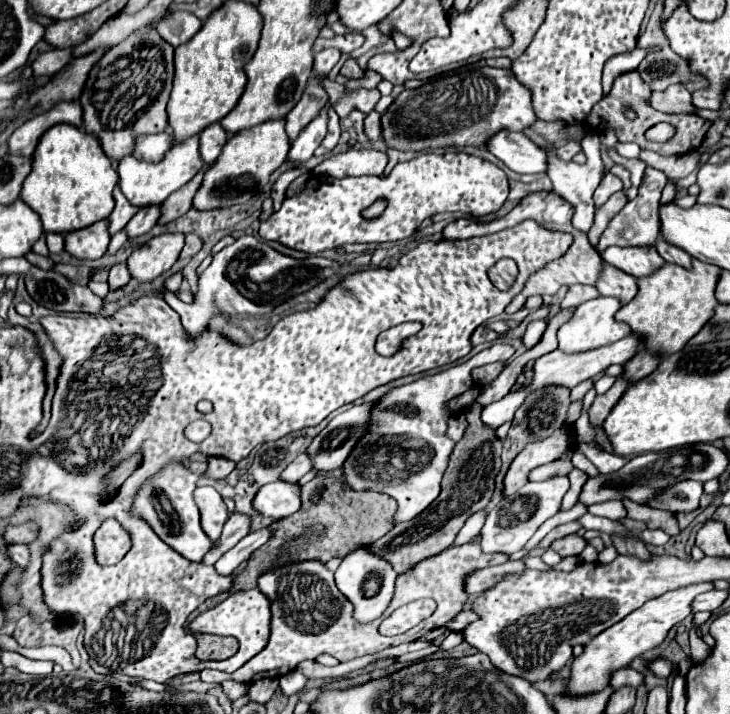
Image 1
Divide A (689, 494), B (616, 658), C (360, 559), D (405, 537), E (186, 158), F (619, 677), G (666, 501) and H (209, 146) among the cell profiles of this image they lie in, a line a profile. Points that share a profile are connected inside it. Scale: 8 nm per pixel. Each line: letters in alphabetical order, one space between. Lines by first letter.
A G
B
C
D
E
F
H

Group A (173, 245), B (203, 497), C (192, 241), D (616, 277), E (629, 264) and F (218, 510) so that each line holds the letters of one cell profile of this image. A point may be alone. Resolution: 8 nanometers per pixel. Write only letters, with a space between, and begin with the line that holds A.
A
B F
C
D
E

